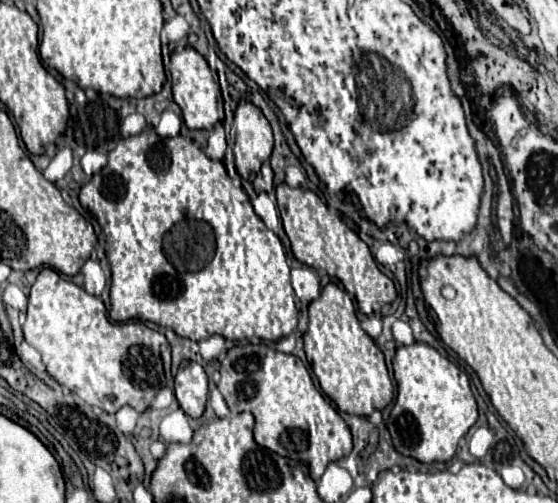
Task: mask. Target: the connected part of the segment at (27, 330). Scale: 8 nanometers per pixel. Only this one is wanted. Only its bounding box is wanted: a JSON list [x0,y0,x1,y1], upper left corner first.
[22,269,170,413]

